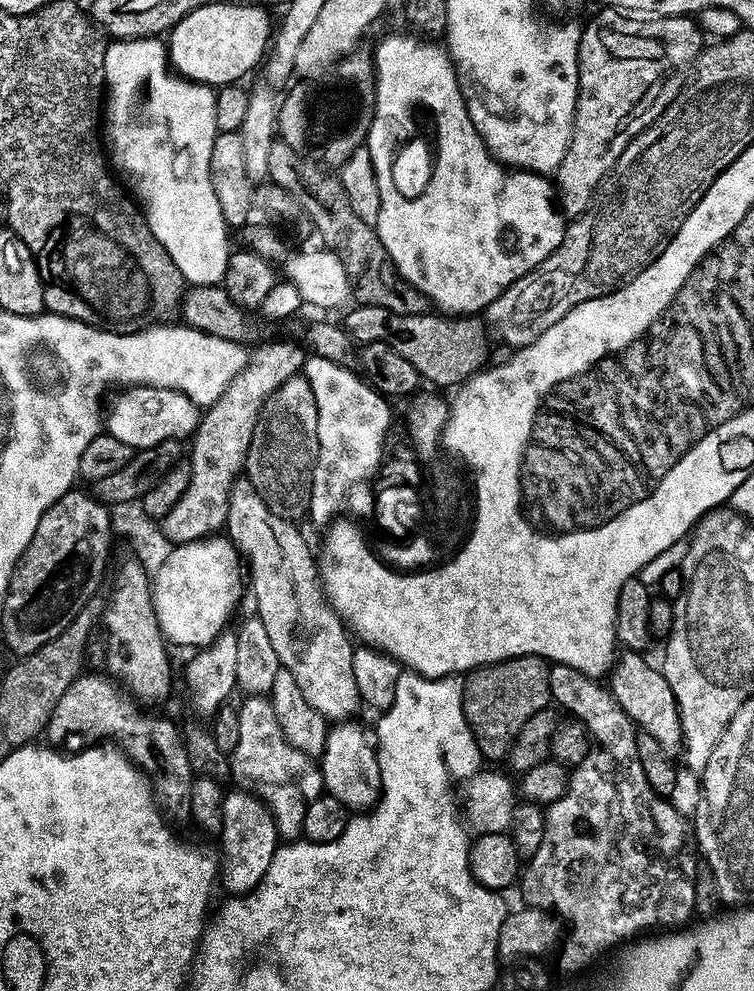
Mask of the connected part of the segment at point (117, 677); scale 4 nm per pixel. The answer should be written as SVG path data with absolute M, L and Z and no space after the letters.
M135 558L128 561L116 572L116 581L112 584L112 597L107 597L102 617L102 632L104 628L104 668L117 684L130 693L133 700L141 705L164 704L172 696L172 660L168 657L170 645L164 639L164 631L156 618L152 602L152 580L147 570Z

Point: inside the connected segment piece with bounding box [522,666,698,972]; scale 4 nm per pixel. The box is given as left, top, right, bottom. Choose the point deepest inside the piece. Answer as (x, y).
(618, 860)

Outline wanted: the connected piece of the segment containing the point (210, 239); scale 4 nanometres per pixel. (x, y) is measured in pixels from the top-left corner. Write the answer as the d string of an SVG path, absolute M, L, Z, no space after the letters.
M163 39L116 40L109 43L106 54L106 148L111 163L117 169L120 167L128 171L136 187L135 199L147 215L154 238L162 242L166 254L170 254L185 281L198 287L223 285L230 259L230 229L210 178L210 154L214 154L214 142L218 135L216 98L217 93L208 85L185 80L173 71L170 52Z

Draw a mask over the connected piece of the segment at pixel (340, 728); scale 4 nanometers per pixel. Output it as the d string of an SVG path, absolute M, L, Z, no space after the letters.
M341 721L329 729L320 765L327 795L334 797L350 812L369 812L380 803L384 783L379 753L358 725L353 721Z

